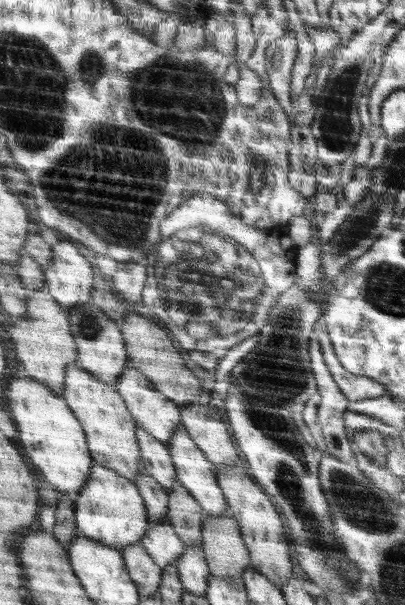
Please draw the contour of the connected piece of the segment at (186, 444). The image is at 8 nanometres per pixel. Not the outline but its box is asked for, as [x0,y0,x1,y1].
[166,425,229,517]

